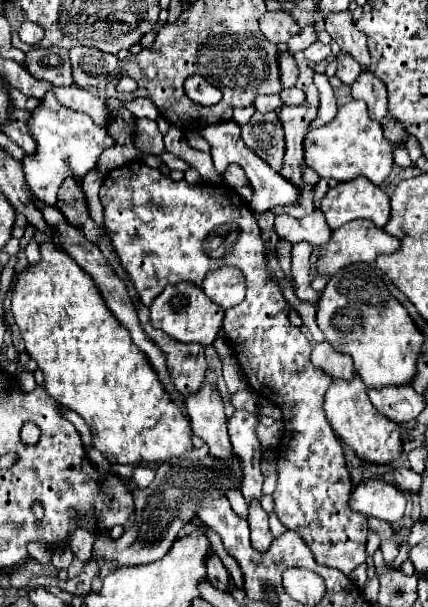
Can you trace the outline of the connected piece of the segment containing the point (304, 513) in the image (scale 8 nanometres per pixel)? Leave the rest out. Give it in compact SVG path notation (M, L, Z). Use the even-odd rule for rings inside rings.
M133 160L121 168L111 170L101 186L99 192L103 210L105 210L105 226L113 240L113 246L125 266L129 278L135 284L135 290L141 296L141 302L149 306L155 296L159 296L167 284L179 282L193 282L201 284L207 270L217 270L221 266L237 266L247 280L247 296L237 306L225 311L223 332L229 340L229 346L235 350L237 362L243 368L249 386L267 400L273 400L281 412L285 422L285 436L281 440L281 454L279 454L279 480L273 492L275 498L275 514L277 518L293 532L297 532L305 544L311 548L317 564L337 568L343 574L351 574L355 566L363 564L367 558L365 542L367 542L367 516L351 510L349 496L353 492L351 474L343 460L343 448L331 424L327 422L323 410L323 396L331 384L331 376L315 368L311 364L311 342L305 334L293 326L287 318L289 302L283 296L283 288L271 278L267 270L267 248L261 236L261 228L249 208L249 204L227 186L213 186L213 184L189 184L185 180L171 180L157 168L149 168L145 162ZM133 206L147 206L151 210L151 220L143 222L131 208Z

